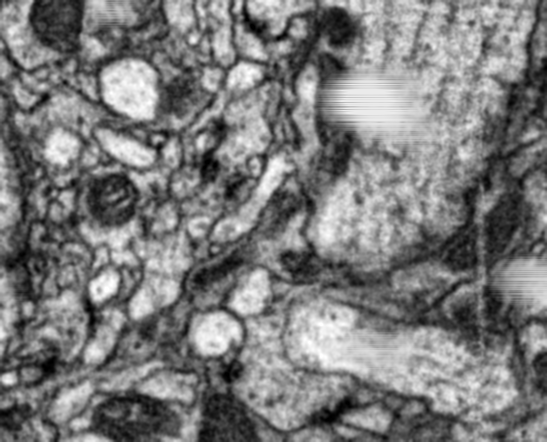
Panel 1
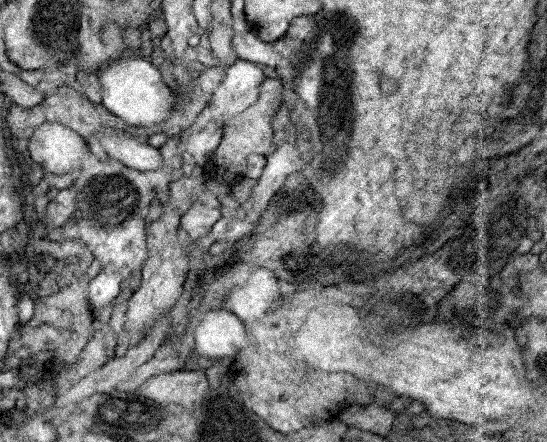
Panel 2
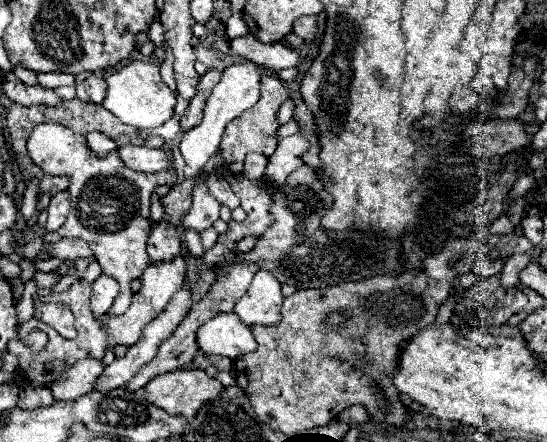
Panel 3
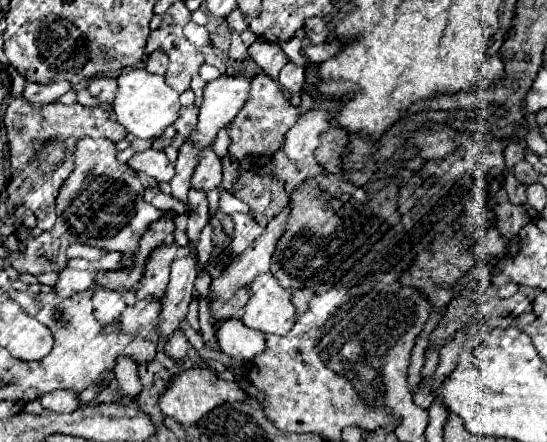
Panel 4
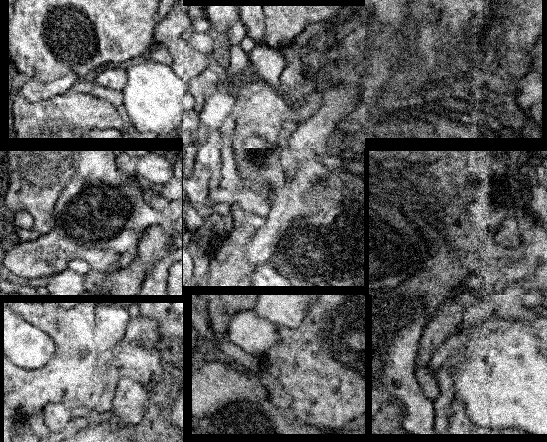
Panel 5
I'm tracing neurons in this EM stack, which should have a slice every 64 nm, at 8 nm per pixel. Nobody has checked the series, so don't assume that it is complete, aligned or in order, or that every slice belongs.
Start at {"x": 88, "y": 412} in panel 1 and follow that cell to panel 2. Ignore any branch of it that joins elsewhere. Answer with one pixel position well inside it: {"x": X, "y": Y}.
{"x": 71, "y": 432}

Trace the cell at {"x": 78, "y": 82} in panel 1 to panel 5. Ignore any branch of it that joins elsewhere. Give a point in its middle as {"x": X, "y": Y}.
{"x": 117, "y": 79}

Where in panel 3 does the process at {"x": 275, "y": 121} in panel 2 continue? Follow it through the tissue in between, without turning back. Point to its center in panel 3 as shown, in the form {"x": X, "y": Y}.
{"x": 285, "y": 113}

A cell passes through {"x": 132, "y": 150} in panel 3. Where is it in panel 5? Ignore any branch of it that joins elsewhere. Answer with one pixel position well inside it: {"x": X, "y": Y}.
{"x": 156, "y": 169}

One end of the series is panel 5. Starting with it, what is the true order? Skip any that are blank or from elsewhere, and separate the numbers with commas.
5, 4, 3, 2, 1

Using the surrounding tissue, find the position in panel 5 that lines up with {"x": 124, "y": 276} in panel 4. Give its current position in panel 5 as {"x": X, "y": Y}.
{"x": 123, "y": 279}

